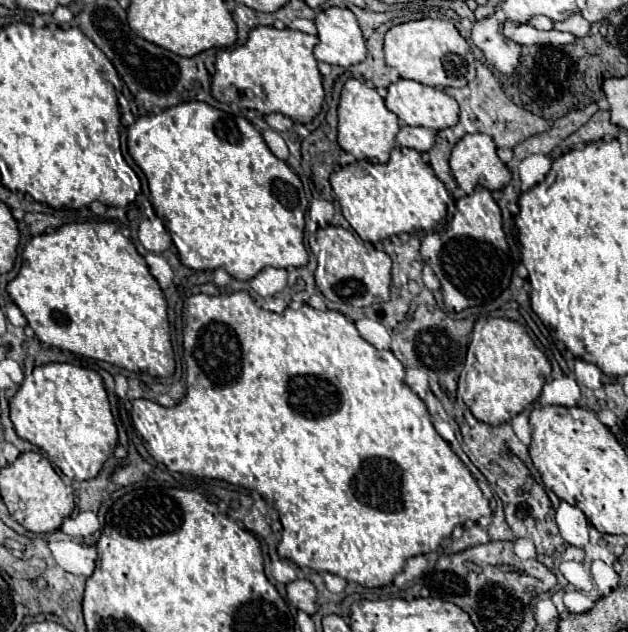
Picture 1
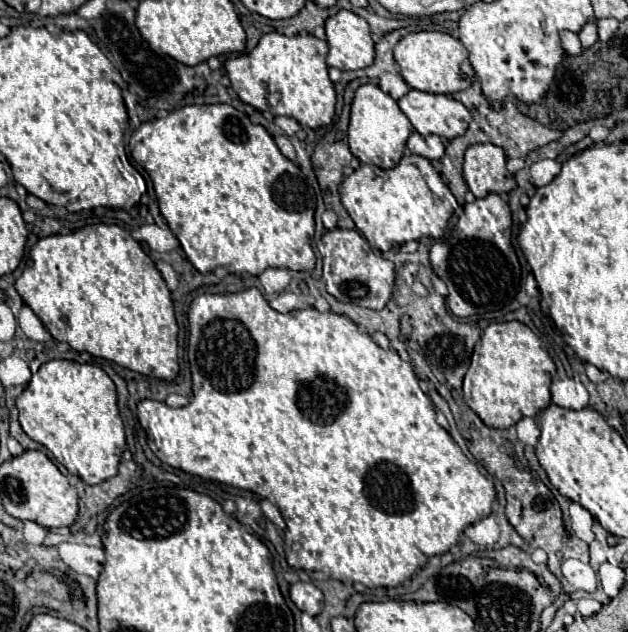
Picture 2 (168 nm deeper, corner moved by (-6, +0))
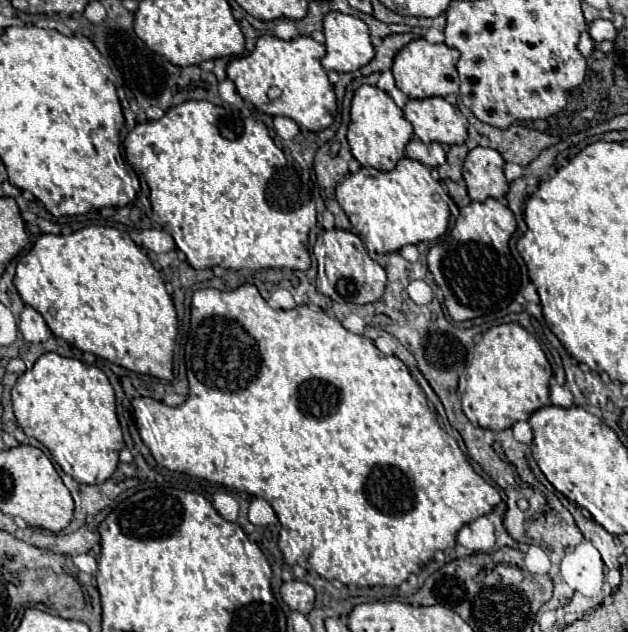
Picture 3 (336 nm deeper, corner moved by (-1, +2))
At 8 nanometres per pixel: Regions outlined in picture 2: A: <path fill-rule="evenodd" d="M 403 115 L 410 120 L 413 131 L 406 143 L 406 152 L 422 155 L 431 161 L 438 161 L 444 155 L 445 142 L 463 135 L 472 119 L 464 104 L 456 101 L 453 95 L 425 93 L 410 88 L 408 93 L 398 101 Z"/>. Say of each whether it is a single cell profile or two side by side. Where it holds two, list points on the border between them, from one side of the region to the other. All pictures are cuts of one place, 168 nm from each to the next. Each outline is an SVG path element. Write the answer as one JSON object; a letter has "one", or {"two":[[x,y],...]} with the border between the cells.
{"A":{"two":[[413,130],[420,134],[437,134],[445,141]]}}

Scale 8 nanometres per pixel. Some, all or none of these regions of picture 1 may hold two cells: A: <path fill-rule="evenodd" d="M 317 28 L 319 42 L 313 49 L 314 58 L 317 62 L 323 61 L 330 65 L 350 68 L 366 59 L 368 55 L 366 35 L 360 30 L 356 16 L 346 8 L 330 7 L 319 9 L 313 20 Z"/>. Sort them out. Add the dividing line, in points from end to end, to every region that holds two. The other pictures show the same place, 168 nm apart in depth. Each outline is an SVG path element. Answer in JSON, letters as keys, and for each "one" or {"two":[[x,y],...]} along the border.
{"A":"one"}

